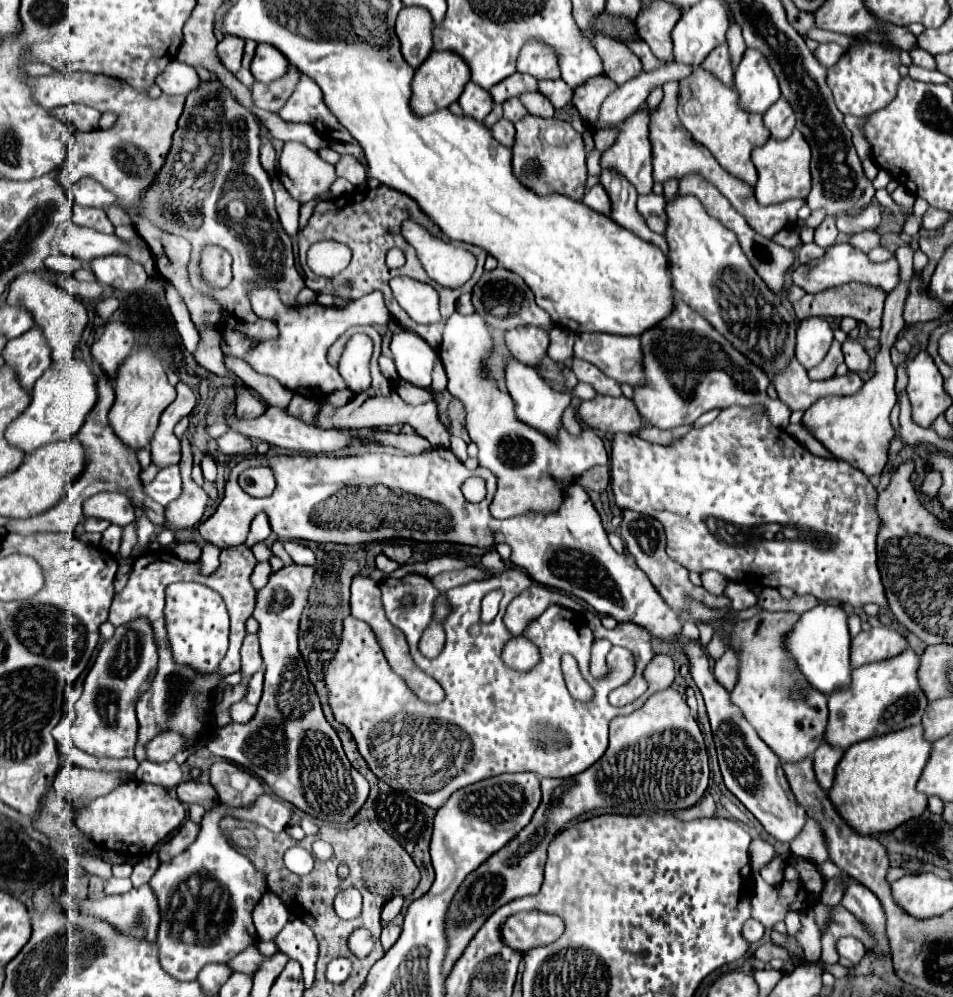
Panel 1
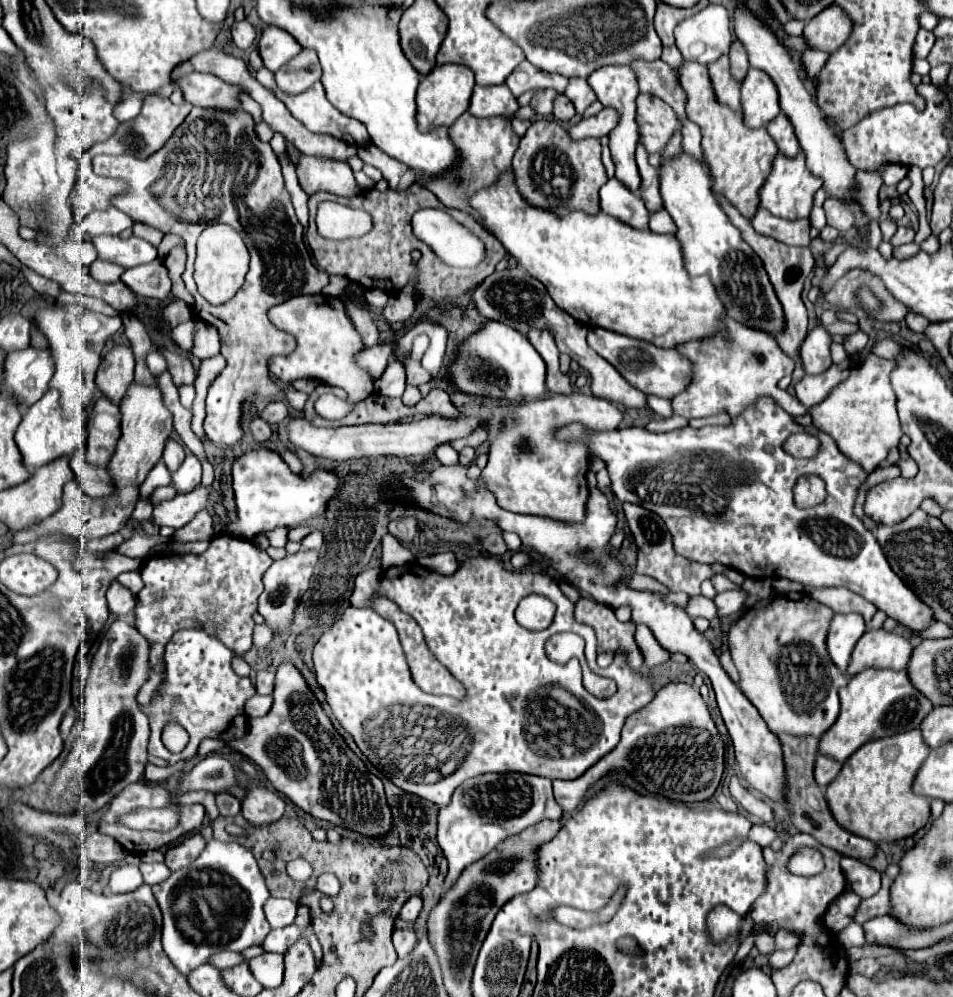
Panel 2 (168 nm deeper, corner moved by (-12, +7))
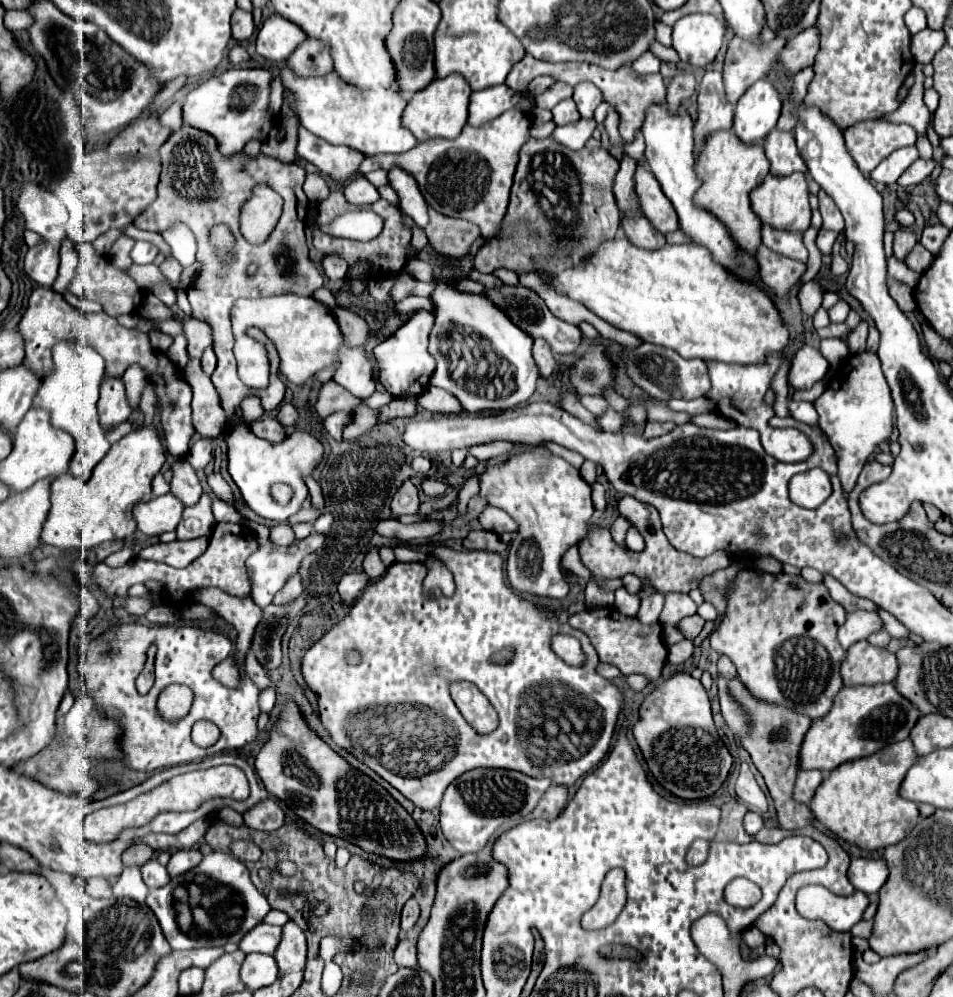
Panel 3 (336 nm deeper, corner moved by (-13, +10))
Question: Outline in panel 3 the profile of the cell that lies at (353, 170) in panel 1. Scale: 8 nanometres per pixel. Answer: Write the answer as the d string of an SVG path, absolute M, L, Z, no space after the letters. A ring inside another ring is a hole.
M375 170L375 172L369 172L369 174L367 174L367 180L369 180L375 188L379 188L379 186L389 184L389 174L387 174L387 170Z

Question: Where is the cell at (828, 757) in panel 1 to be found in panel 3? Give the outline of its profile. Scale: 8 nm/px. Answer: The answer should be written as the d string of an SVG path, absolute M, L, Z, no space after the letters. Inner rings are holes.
M807 770L807 772L801 772L797 774L797 782L795 782L795 790L793 790L793 800L795 802L801 802L801 804L807 804L815 790L819 788L823 780L823 774L819 770Z

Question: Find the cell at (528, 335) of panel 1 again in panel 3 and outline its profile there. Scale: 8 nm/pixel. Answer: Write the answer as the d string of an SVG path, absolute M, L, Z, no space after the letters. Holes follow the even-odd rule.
M537 338L537 340L533 342L533 358L535 358L535 364L537 364L537 368L539 368L539 374L541 374L543 378L549 378L549 376L553 374L555 366L557 366L557 362L555 362L555 358L553 358L553 354L551 354L549 344L545 344L545 340Z

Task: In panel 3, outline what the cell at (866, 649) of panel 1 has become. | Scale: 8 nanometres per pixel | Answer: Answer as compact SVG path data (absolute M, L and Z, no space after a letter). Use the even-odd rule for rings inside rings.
M857 642L847 650L847 658L841 664L841 680L843 686L873 686L873 684L887 684L893 682L897 676L897 658L889 650L869 646L867 642Z

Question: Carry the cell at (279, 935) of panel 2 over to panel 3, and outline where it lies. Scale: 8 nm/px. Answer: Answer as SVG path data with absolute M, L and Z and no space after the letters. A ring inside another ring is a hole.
M261 922L257 924L257 928L253 928L249 934L243 936L243 940L239 942L239 950L243 950L245 954L251 954L251 952L273 954L277 950L279 938L281 938L279 926L269 926Z

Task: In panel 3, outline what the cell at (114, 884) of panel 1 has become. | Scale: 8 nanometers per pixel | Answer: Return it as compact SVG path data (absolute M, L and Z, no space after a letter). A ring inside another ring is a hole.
M125 868L113 886L113 894L117 898L131 898L135 902L143 902L147 896L147 886L143 882L139 868Z

